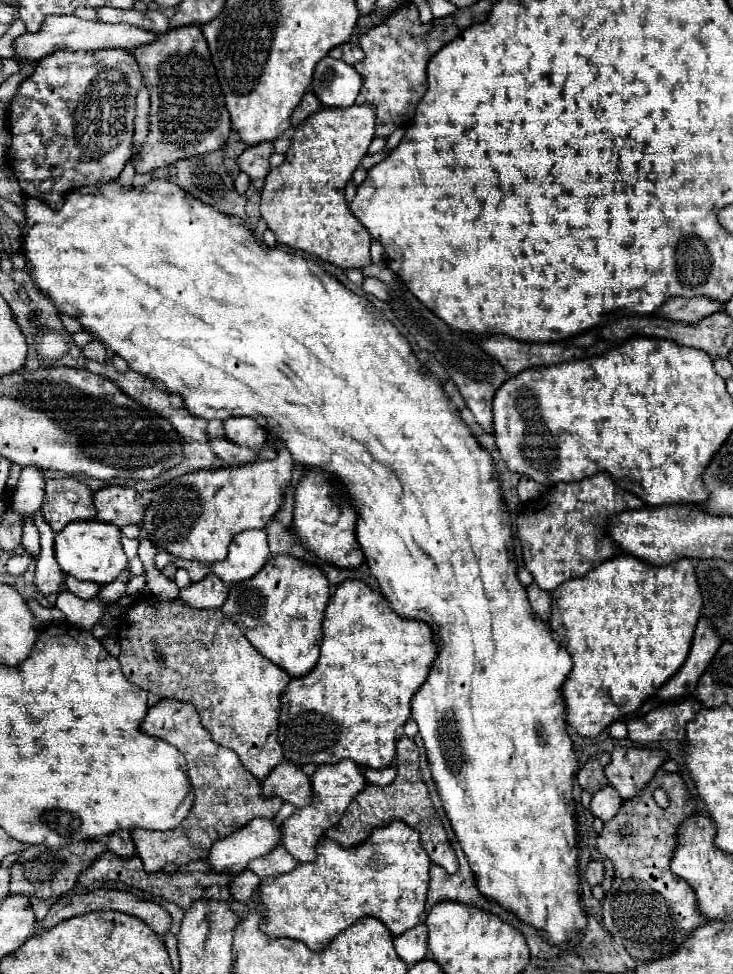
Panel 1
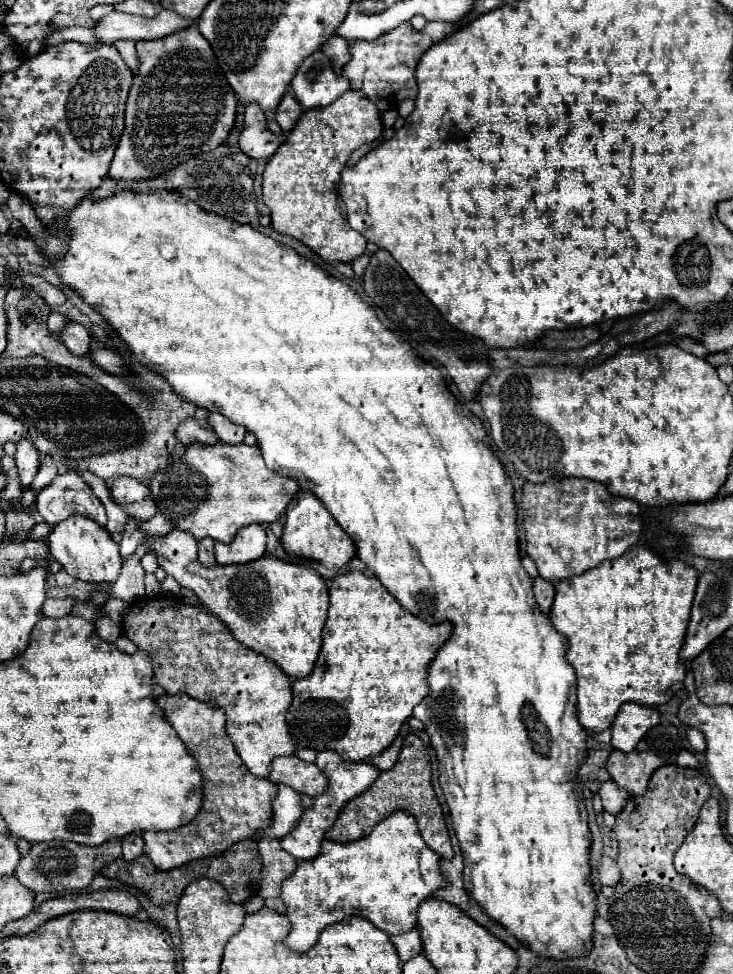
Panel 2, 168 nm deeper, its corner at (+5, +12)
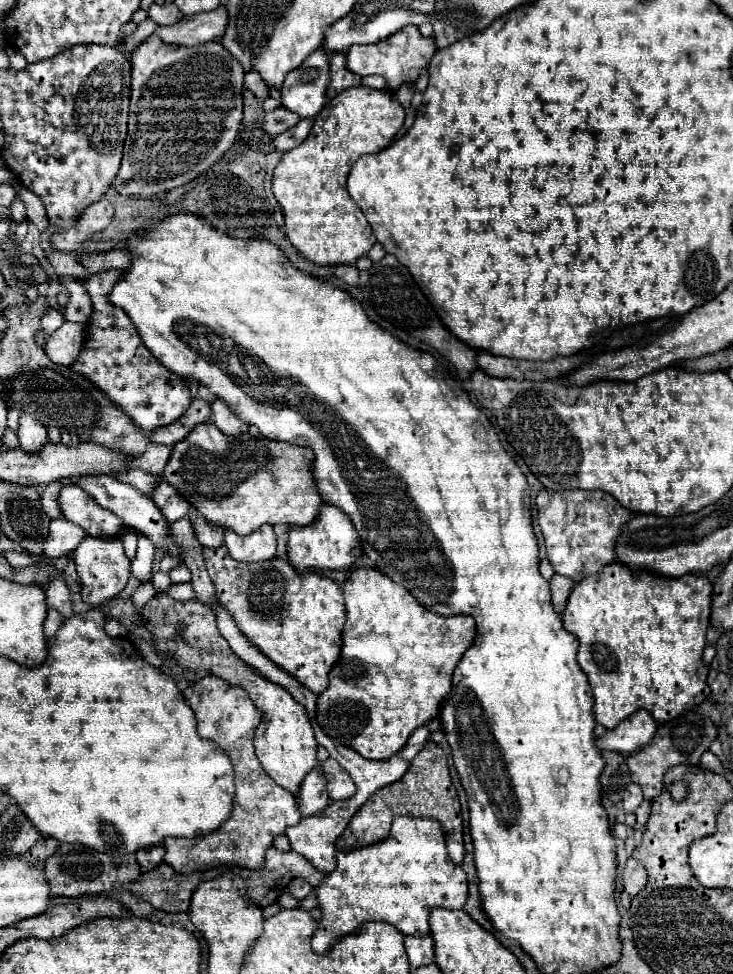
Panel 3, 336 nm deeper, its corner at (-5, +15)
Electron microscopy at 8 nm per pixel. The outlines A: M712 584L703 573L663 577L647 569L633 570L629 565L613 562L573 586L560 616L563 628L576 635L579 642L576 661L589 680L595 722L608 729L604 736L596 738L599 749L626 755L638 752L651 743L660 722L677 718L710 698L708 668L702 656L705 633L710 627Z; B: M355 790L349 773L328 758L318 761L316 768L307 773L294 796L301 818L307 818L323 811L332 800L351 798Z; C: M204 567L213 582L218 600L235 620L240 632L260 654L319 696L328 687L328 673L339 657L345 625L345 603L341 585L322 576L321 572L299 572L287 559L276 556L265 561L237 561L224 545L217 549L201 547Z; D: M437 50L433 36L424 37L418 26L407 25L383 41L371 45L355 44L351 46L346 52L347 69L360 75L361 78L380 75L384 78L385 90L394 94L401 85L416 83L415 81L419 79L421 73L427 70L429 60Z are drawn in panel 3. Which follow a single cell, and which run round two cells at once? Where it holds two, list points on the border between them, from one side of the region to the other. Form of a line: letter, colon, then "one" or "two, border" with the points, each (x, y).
A: two, border (658, 723), (644, 708), (638, 708), (608, 730)
B: two, border (316, 768), (318, 767), (321, 770), (325, 779), (325, 788), (331, 800)
C: one
D: one

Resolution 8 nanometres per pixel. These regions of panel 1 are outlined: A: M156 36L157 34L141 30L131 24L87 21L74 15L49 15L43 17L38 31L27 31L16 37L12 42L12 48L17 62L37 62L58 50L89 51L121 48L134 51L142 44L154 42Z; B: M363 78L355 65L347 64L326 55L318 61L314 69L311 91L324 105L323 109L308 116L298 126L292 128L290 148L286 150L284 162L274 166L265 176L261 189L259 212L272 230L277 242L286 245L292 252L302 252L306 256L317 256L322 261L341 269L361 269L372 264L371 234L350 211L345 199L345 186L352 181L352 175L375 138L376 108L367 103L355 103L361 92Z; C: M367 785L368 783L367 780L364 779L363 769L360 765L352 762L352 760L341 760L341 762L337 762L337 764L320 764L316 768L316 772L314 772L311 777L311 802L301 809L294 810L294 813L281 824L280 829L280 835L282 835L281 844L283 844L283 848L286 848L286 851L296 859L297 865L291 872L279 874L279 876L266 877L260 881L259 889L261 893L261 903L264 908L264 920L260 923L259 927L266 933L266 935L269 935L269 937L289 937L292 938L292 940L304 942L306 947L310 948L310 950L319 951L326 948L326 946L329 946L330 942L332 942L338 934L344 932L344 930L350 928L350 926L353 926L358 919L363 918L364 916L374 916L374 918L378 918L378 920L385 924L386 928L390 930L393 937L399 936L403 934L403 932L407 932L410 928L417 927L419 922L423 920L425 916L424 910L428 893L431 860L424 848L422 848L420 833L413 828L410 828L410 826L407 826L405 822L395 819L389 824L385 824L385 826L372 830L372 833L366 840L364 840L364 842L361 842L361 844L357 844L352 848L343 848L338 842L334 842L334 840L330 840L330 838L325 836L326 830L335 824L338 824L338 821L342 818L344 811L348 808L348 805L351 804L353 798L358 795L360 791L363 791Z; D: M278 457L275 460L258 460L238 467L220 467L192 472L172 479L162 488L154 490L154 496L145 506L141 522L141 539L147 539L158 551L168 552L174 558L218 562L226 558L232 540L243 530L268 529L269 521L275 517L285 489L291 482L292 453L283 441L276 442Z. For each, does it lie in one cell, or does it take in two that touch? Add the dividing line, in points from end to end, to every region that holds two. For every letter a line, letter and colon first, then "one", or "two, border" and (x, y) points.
A: one
B: two, border (355, 103), (337, 107), (324, 106)
C: two, border (324, 835), (315, 845), (314, 858), (309, 861), (297, 862)
D: one

